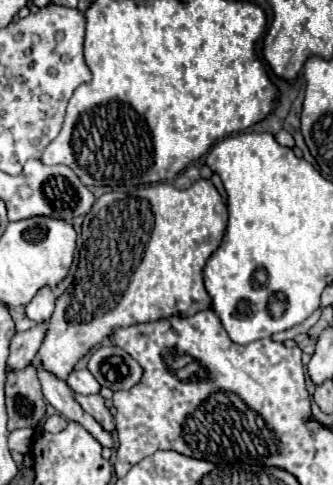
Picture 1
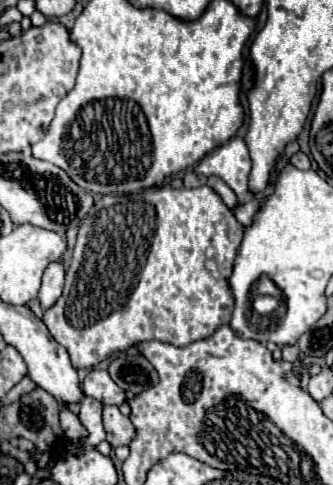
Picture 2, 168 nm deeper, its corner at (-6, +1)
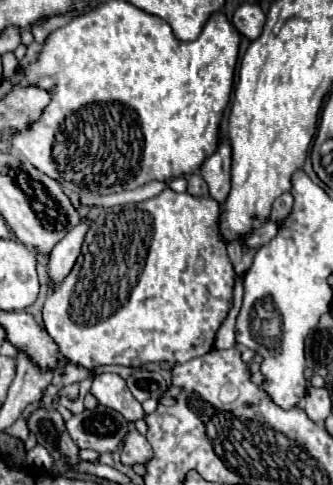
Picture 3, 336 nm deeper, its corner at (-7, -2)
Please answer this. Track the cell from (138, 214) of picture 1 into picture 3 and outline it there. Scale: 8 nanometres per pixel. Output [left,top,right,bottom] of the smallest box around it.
[43,188,235,370]

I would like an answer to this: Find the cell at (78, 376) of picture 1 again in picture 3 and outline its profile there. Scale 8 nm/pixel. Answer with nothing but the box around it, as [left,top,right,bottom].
[91,374,145,422]

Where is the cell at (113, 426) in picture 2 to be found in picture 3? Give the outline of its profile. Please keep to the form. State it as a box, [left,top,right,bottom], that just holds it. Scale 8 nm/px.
[121,424,151,466]

